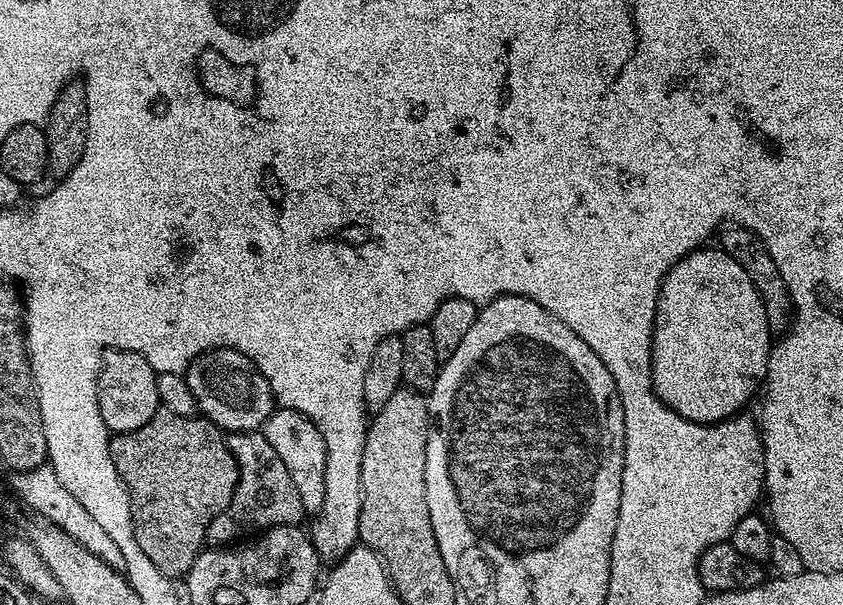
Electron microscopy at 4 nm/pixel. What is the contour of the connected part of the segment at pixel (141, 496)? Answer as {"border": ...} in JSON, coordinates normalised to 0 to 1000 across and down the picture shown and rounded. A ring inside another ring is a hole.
{"border":[[[191,678],[173,698],[173,704],[134,719],[128,742],[154,823],[157,868],[164,902],[168,902],[168,916],[187,936],[193,952],[217,954],[243,904],[249,863],[254,863],[278,823],[282,770],[270,742],[267,716],[236,686],[217,688]]]}

